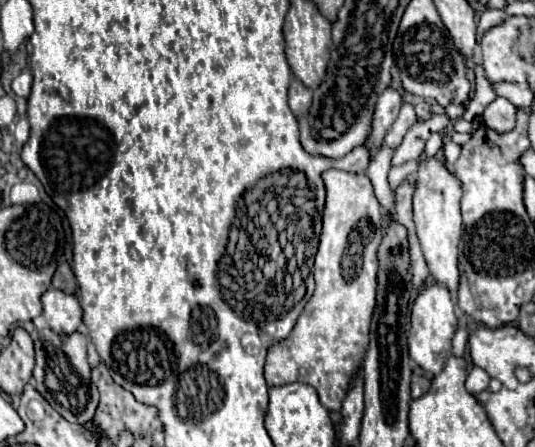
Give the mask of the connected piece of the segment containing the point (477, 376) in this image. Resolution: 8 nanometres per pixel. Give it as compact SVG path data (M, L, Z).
M473 367L471 373L467 376L467 391L469 393L480 393L484 389L488 388L490 377L486 371L479 369L479 367Z

